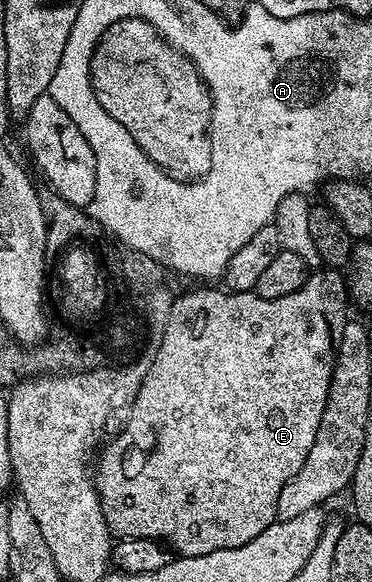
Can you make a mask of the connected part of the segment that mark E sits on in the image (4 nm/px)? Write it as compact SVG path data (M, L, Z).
M337 267L318 268L310 272L307 283L303 283L295 295L283 295L283 299L263 299L255 291L234 293L224 288L193 289L182 297L174 296L159 351L139 387L133 404L133 415L124 429L110 440L113 442L106 447L105 454L95 461L97 494L110 534L121 539L152 537L164 543L172 552L174 549L174 554L202 557L211 555L211 551L243 547L243 543L251 543L255 535L263 535L263 531L273 525L277 520L279 491L283 491L299 467L303 467L303 459L307 459L307 451L311 451L311 443L315 443L315 431L319 431L319 419L323 415L323 407L327 407L339 339L343 339L343 327L351 320L351 294L346 274L344 277L341 273L344 272Z

